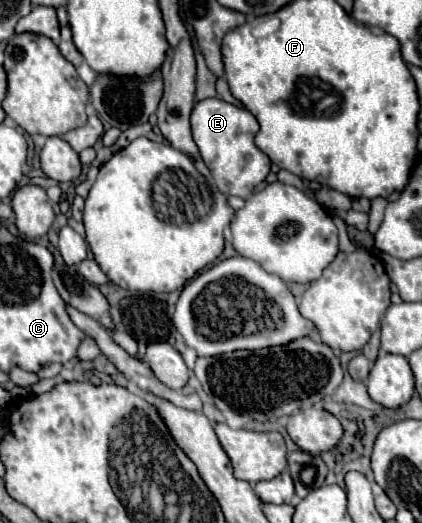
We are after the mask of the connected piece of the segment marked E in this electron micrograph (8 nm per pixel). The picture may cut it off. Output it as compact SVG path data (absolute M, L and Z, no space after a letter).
M204 98L194 104L190 126L200 156L212 172L212 178L222 194L248 198L254 192L254 188L266 180L272 162L254 144L254 136L260 126L258 120L246 108L228 104L220 98Z

